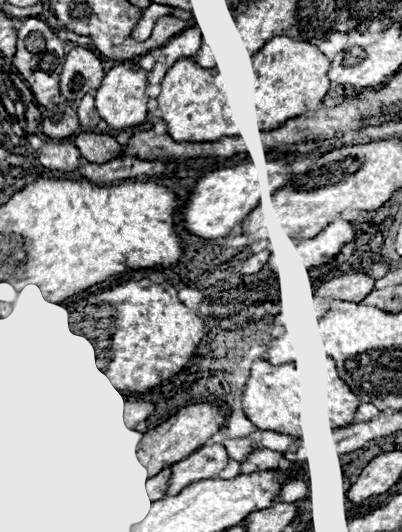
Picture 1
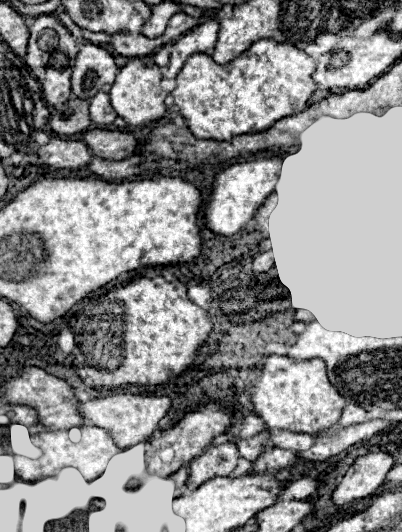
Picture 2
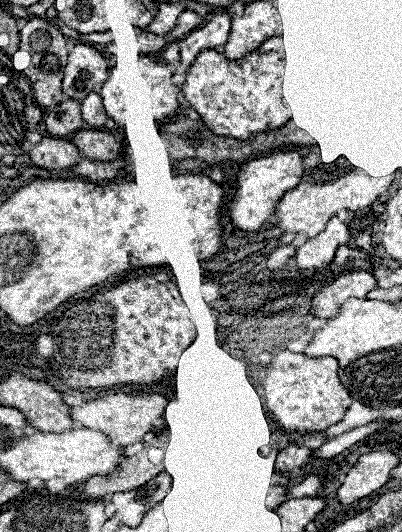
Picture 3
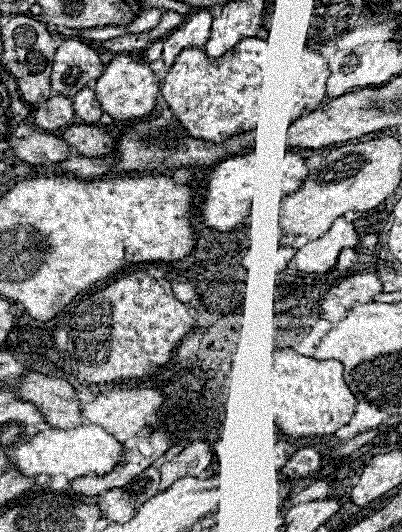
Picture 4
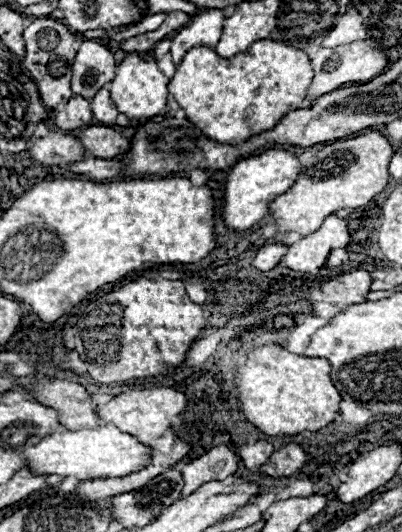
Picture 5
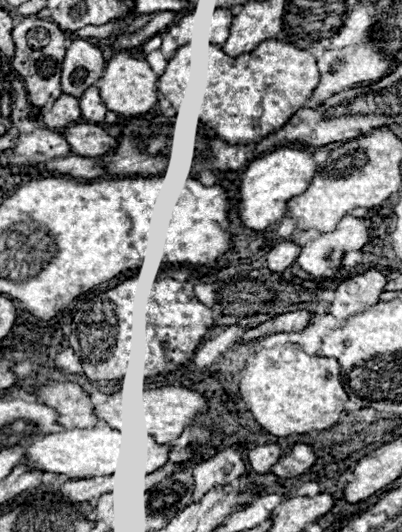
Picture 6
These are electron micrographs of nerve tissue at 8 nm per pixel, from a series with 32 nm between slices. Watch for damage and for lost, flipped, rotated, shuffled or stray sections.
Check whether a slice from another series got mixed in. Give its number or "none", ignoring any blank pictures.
none

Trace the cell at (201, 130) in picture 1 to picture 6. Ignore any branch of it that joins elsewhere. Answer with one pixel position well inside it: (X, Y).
(244, 98)

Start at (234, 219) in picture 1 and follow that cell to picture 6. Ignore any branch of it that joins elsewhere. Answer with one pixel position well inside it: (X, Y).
(269, 183)

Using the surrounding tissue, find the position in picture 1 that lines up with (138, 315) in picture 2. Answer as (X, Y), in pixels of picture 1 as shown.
(128, 317)

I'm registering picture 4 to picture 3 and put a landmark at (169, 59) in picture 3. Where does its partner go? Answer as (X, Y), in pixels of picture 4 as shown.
(151, 60)

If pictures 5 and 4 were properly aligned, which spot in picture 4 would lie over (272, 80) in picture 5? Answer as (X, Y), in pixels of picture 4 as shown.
(258, 78)

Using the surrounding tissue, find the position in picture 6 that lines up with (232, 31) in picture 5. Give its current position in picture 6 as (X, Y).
(237, 31)

